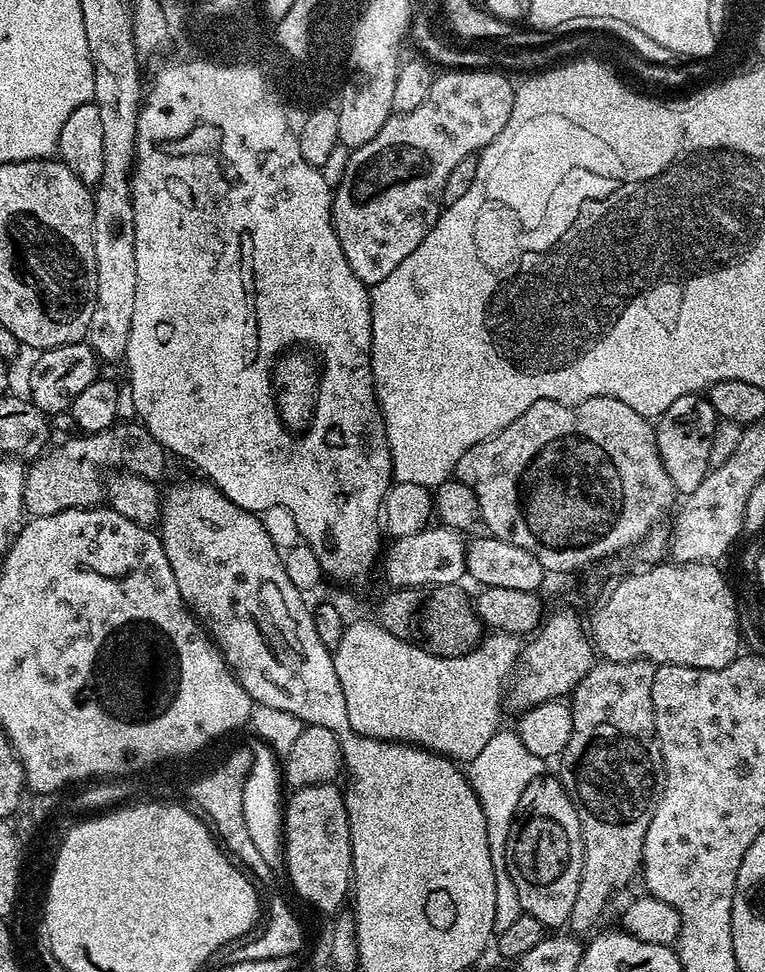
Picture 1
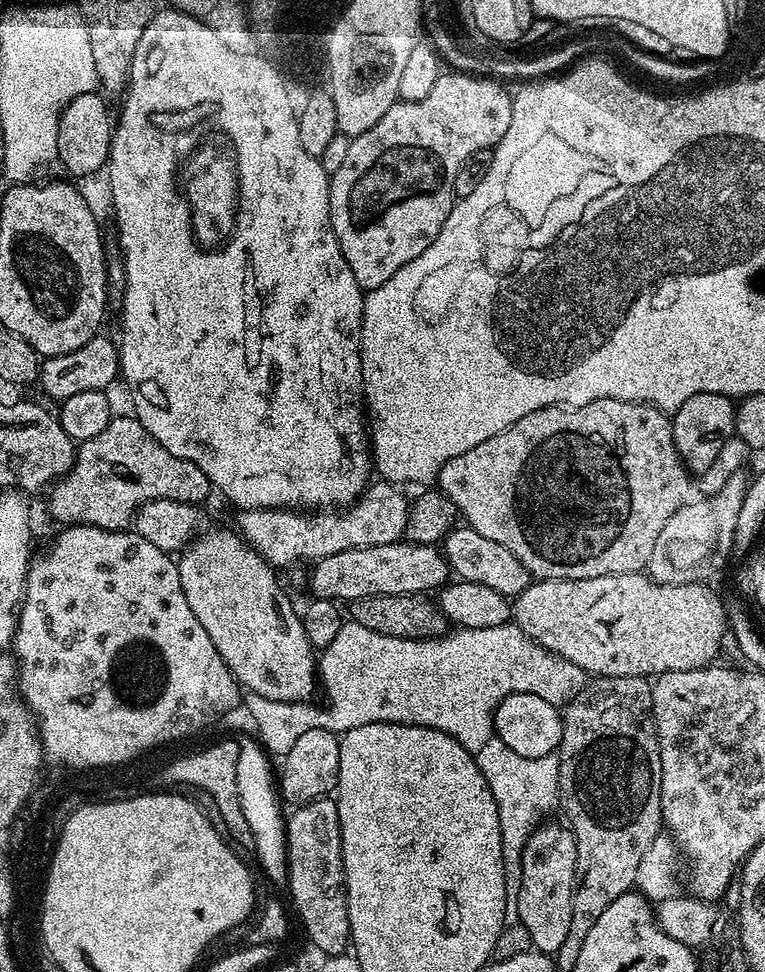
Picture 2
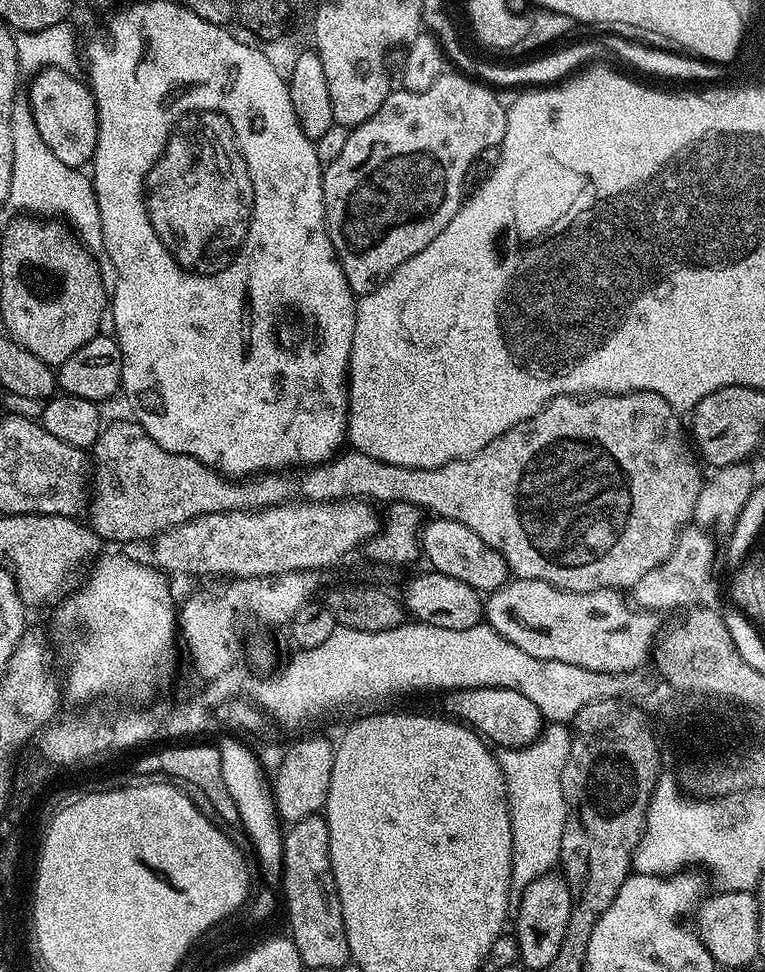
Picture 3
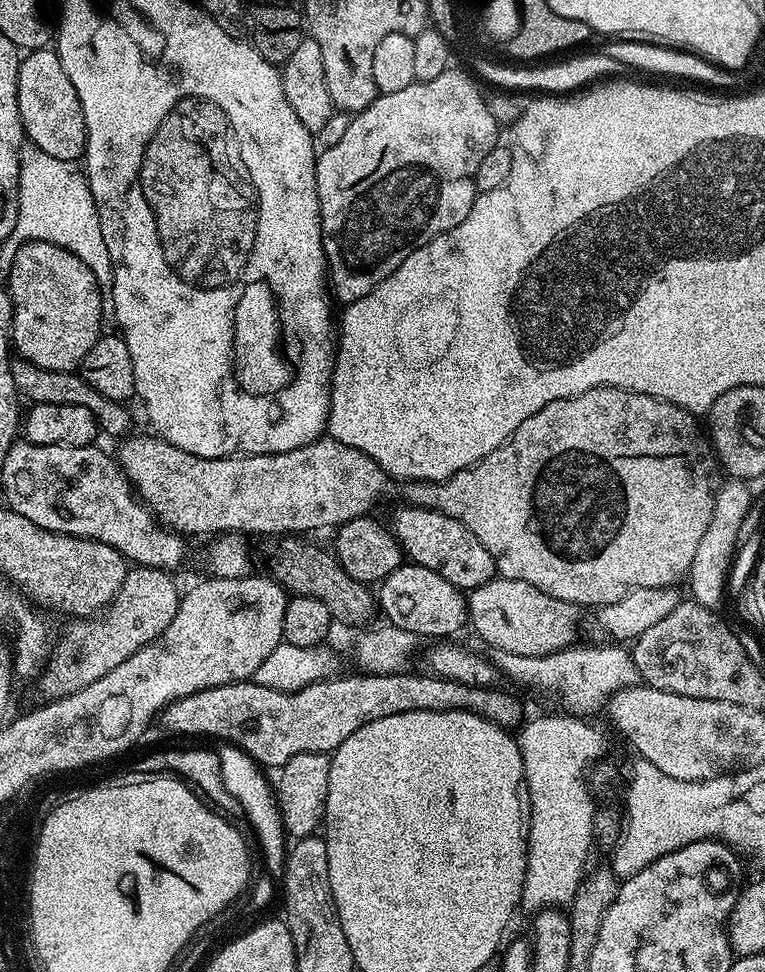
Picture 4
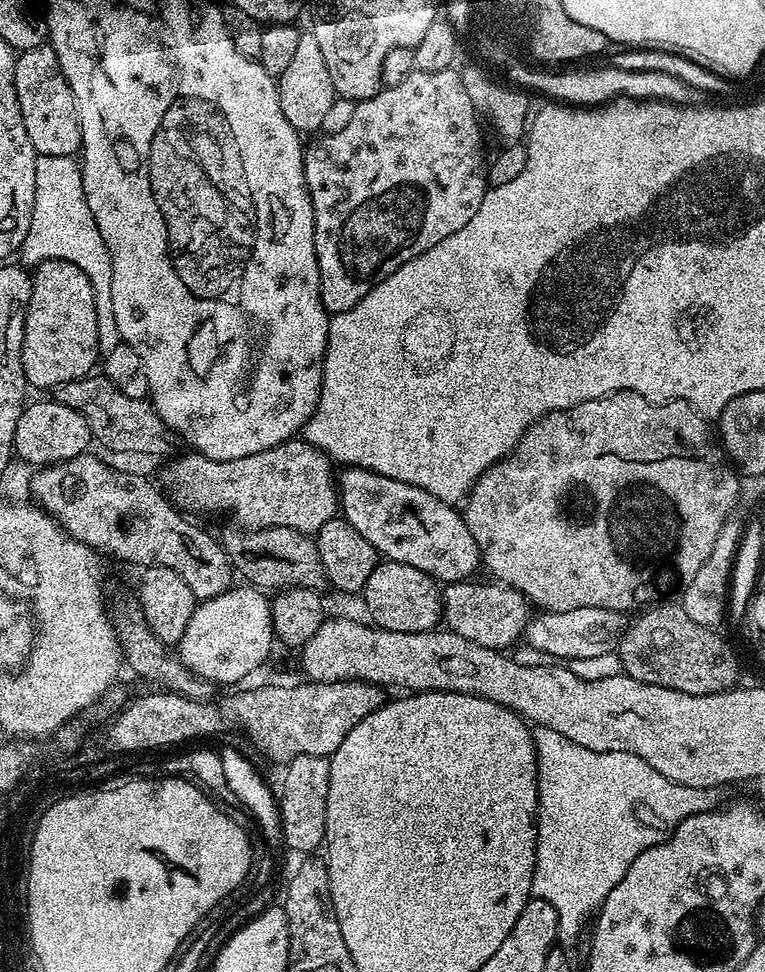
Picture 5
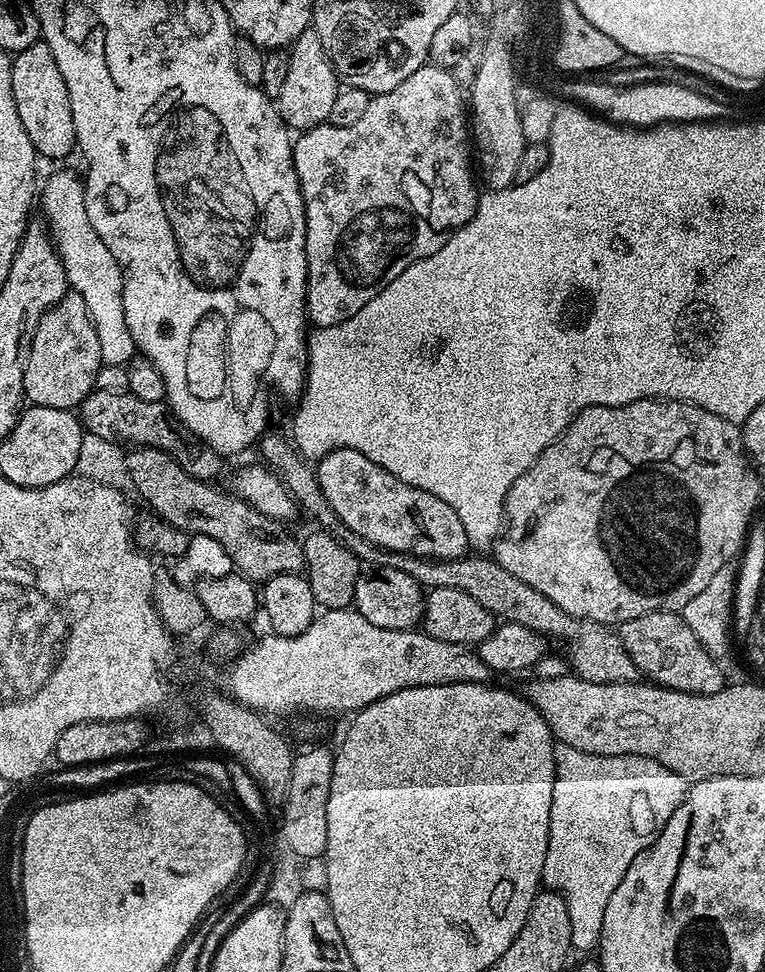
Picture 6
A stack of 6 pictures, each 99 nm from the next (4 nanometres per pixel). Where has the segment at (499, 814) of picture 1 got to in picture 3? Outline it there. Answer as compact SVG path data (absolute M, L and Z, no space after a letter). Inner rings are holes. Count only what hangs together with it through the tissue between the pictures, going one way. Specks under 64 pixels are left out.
M549 723L544 731L525 748L499 749L498 759L508 791L510 830L512 831L512 881L508 891L509 909L514 910L520 905L522 894L526 886L530 886L530 882L534 882L539 876L549 875L555 869L552 867L560 864L560 847L569 814L568 803L562 794L562 770L566 766L571 745L572 732L569 725Z

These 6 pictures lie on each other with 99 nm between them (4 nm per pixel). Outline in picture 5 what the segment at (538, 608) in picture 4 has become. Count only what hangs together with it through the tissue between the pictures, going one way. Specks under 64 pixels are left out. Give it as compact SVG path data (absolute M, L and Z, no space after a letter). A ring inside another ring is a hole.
M476 582L443 585L444 614L442 620L447 631L458 634L470 642L478 642L478 646L501 650L508 650L508 647L511 649L523 637L528 625L530 601L521 592L506 584L499 582L472 583Z

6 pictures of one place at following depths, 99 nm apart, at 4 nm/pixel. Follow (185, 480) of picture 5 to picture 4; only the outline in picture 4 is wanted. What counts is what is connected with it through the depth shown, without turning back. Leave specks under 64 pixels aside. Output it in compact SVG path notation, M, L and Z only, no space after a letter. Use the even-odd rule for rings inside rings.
M155 434L147 435L129 435L123 441L125 444L118 455L120 469L136 489L136 495L152 509L156 519L188 538L204 536L207 532L280 538L285 534L308 534L304 532L312 532L315 528L332 530L354 518L369 515L383 496L390 495L398 487L397 481L366 454L331 438L321 438L298 450L286 450L273 456L237 454L198 458L194 454L186 454L186 450L178 450L178 446Z

